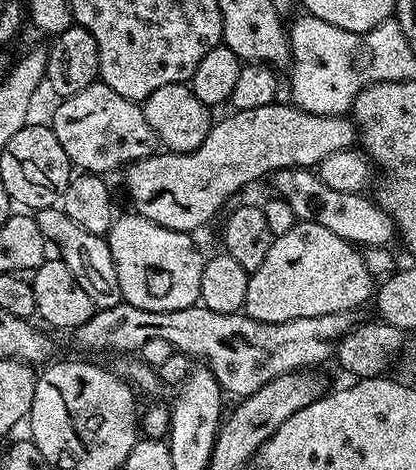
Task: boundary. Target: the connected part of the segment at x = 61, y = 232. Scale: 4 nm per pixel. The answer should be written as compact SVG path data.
M59 207L38 210L37 220L48 242L52 246L59 245L58 256L69 267L69 271L73 271L73 279L81 283L85 295L89 295L96 309L108 309L124 304L121 283L117 283L117 267L113 263L106 236L85 231L85 227L78 225Z

